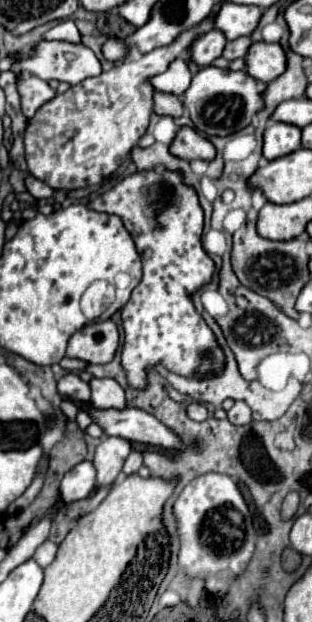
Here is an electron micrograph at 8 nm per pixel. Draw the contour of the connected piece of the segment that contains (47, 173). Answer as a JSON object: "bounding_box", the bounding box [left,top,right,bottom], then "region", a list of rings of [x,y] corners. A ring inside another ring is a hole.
{"bounding_box":[25,18,211,190],"region":[[[205,18],[197,28],[183,32],[171,46],[155,48],[135,60],[125,60],[109,72],[85,78],[67,92],[51,98],[51,102],[45,102],[35,116],[27,120],[25,128],[25,160],[29,174],[55,190],[89,188],[111,176],[149,126],[155,90],[147,84],[147,78],[165,72],[169,62],[181,56],[201,30],[211,30],[211,18]]]}

